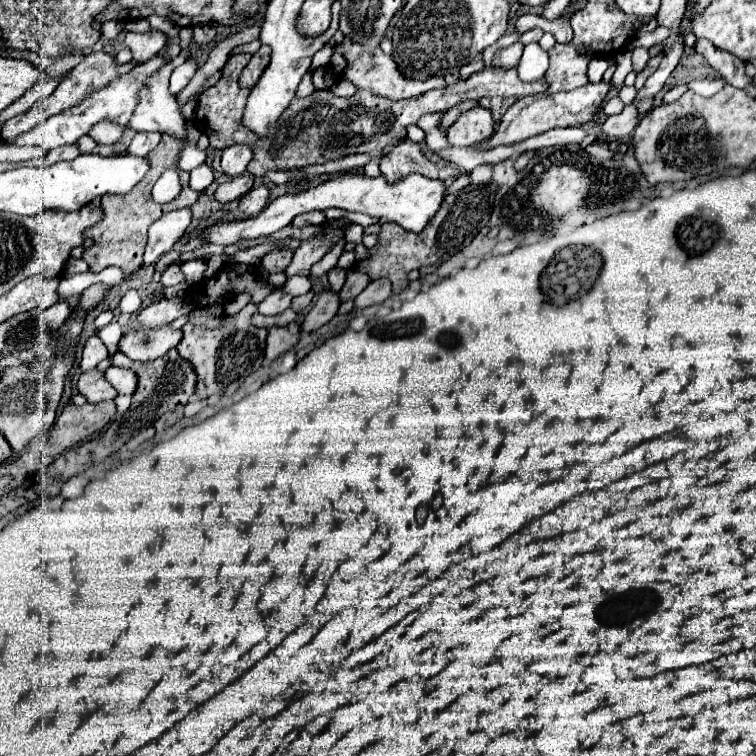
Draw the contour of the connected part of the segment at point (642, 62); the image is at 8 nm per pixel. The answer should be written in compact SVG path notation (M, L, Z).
M634 48L632 52L632 68L634 72L640 72L648 62L648 50L646 48Z

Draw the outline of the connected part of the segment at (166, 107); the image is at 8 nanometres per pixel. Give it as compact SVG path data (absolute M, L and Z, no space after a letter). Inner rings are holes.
M182 28L180 34L182 36L182 52L172 58L172 64L168 64L168 68L160 68L160 72L156 72L156 76L152 80L148 80L148 88L144 88L144 92L140 92L140 104L130 120L130 128L132 130L154 130L154 132L168 132L172 136L184 136L184 116L178 108L178 102L176 98L168 92L168 80L170 80L170 74L176 66L180 66L188 56L190 56L190 42L192 42L192 28Z

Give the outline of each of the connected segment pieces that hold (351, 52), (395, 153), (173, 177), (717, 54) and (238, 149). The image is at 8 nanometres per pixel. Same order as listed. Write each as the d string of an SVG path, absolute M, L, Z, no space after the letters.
M344 38L344 42L336 44L334 46L334 54L332 54L332 60L328 64L330 70L334 70L334 74L342 80L348 80L352 82L358 90L370 90L372 94L376 96L386 96L390 100L402 100L402 98L412 98L412 96L418 96L420 92L426 92L426 90L432 90L432 88L440 88L444 86L444 78L440 76L434 76L434 78L428 78L424 82L420 80L412 80L412 78L406 78L402 76L402 72L398 70L396 62L392 60L392 56L386 56L382 50L380 50L380 56L374 56L368 54L364 48L360 48L358 44L352 44L352 40Z
M402 142L392 152L388 152L380 160L380 170L388 184L394 184L410 174L428 174L428 178L436 178L436 180L448 180L448 178L460 174L460 170L456 170L452 166L438 168L436 164L428 162L422 156L420 148L412 142Z
M175 169L164 172L152 190L152 198L158 204L171 202L180 193L180 176Z
M698 38L694 50L698 54L702 54L708 64L734 88L746 88L752 84L752 80L744 74L744 62L740 58L736 58L734 54L714 46L710 40L706 38Z
M244 144L230 146L222 152L222 172L226 176L240 176L246 172L246 164L252 160L252 150Z

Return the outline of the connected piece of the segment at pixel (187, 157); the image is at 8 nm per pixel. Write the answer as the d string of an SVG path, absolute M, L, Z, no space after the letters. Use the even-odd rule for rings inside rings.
M186 146L186 148L180 152L180 158L178 158L178 168L180 168L180 170L190 172L192 168L200 166L204 160L206 160L206 152L198 150L196 146Z

